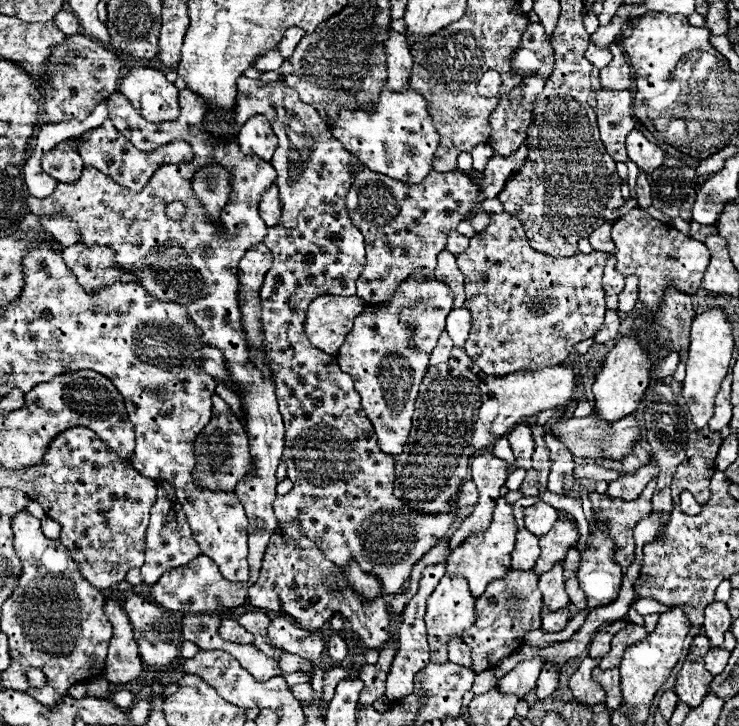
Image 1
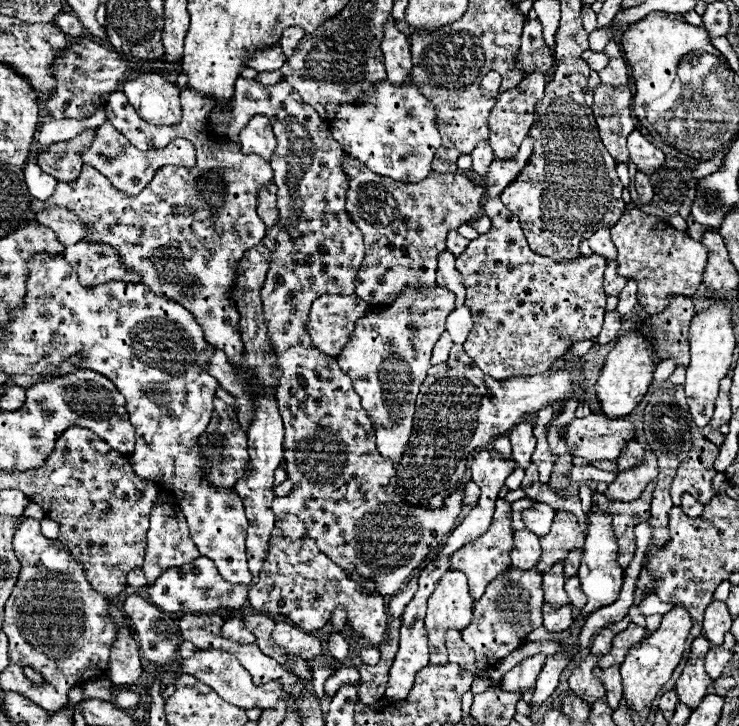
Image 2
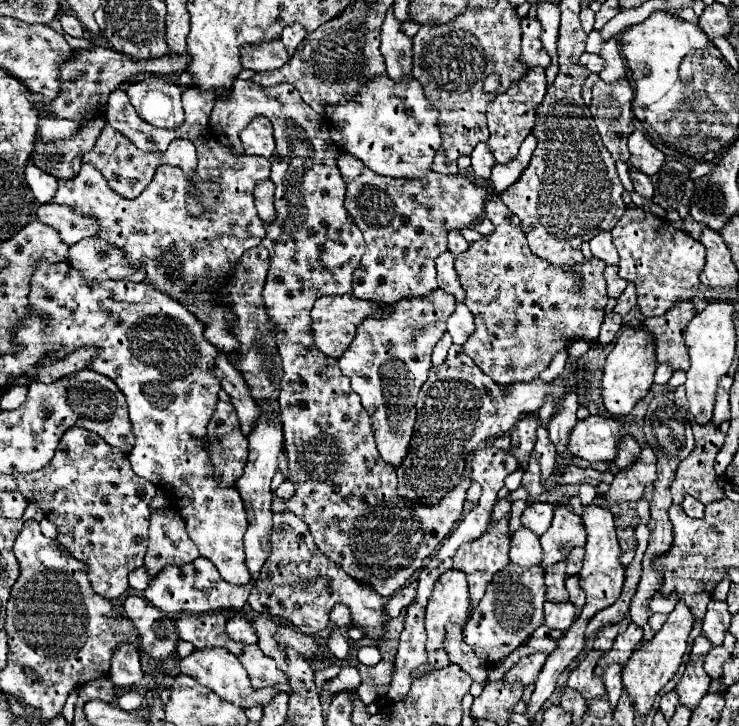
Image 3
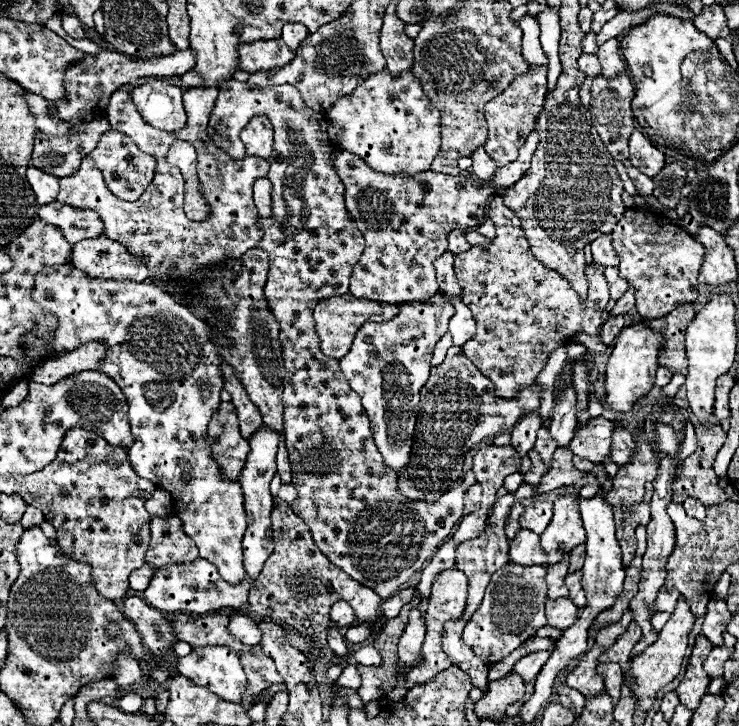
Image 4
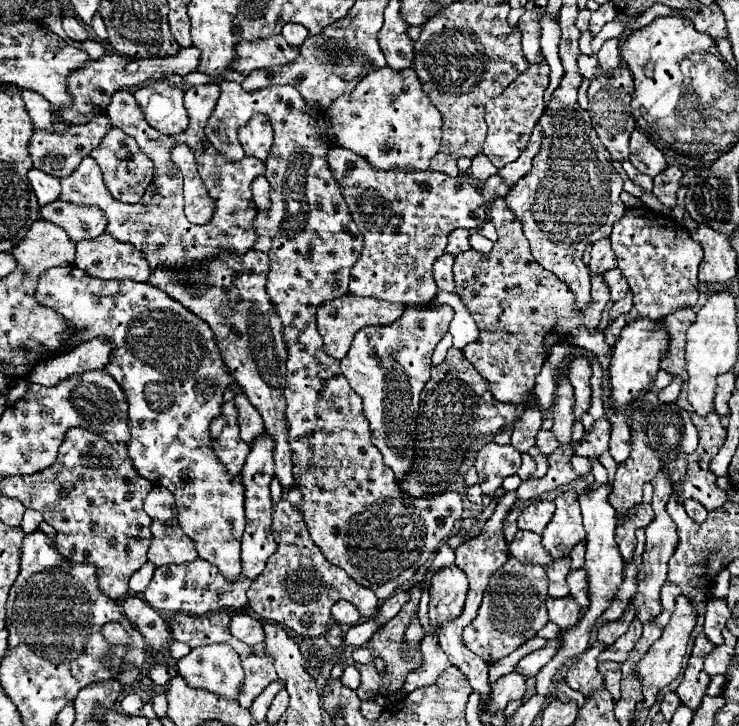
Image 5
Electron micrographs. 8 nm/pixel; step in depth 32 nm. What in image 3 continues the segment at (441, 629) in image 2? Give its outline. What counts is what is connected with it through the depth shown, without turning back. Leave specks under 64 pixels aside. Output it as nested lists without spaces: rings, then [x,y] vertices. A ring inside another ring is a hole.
[[[448,570],[444,572],[444,576],[440,576],[434,584],[432,596],[428,600],[426,606],[426,630],[428,630],[428,640],[426,640],[426,658],[428,664],[424,668],[416,668],[416,672],[412,672],[412,680],[428,674],[430,670],[436,668],[446,668],[450,664],[444,648],[442,648],[442,640],[444,640],[444,626],[448,622],[452,624],[466,624],[468,622],[468,608],[470,608],[470,598],[468,598],[468,582],[464,572],[460,570]]]

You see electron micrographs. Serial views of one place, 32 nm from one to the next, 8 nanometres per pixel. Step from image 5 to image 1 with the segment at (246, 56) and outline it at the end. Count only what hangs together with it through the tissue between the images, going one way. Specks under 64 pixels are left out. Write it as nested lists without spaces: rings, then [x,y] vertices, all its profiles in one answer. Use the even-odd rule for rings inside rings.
[[[274,48],[272,52],[264,52],[260,56],[256,56],[256,64],[252,64],[252,68],[260,70],[260,72],[270,72],[280,68],[284,62],[284,56],[280,56],[280,50]]]

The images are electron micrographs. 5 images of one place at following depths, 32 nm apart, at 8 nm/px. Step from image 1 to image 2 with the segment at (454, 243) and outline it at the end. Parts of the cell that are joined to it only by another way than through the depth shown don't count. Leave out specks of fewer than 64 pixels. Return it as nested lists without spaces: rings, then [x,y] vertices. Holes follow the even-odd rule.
[[[456,230],[448,232],[448,252],[458,256],[460,252],[464,252],[464,248],[468,248],[468,240],[464,236],[460,236]]]

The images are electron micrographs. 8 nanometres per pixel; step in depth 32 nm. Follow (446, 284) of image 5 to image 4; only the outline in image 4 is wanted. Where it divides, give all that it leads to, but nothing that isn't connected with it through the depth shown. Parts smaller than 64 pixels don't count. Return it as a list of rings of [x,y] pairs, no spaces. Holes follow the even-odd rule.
[[[444,252],[444,254],[434,262],[434,268],[436,268],[436,282],[438,282],[438,286],[440,286],[442,292],[460,296],[460,288],[458,288],[458,282],[456,282],[452,264],[454,264],[454,256],[452,256],[450,252]]]

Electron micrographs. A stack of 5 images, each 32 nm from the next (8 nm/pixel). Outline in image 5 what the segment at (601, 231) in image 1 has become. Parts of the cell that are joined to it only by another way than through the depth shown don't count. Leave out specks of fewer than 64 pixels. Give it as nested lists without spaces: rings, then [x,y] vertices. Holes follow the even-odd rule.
[[[604,238],[604,240],[598,240],[592,244],[592,252],[590,252],[590,274],[592,276],[598,276],[598,274],[604,274],[608,272],[608,268],[616,268],[618,262],[614,258],[614,252],[610,248],[610,240]]]

